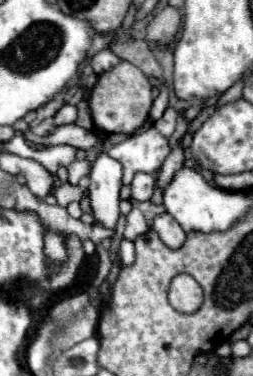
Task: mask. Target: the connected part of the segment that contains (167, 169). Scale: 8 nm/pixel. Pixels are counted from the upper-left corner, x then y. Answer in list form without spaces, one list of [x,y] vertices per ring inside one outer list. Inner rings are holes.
[[[177,142],[177,146],[171,148],[171,154],[167,156],[167,160],[161,166],[161,176],[159,176],[159,186],[161,188],[165,188],[171,182],[173,174],[183,166],[183,160],[185,160],[183,152],[185,152],[185,148],[181,146],[181,142]]]

